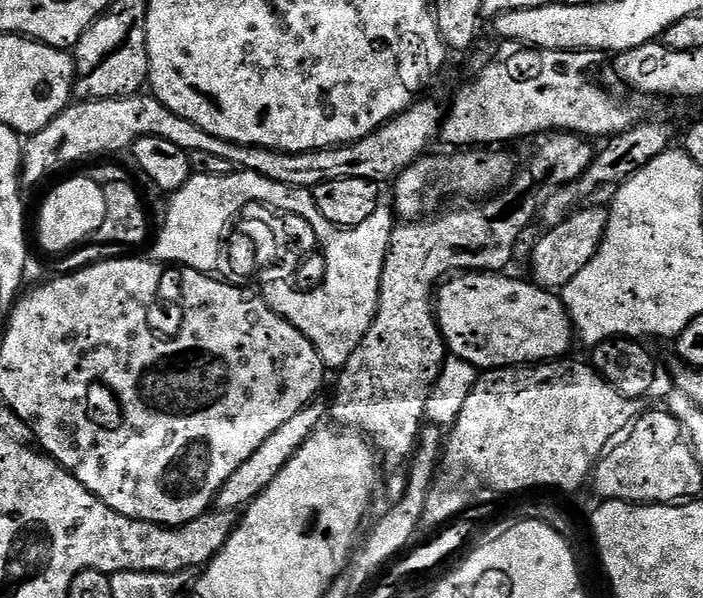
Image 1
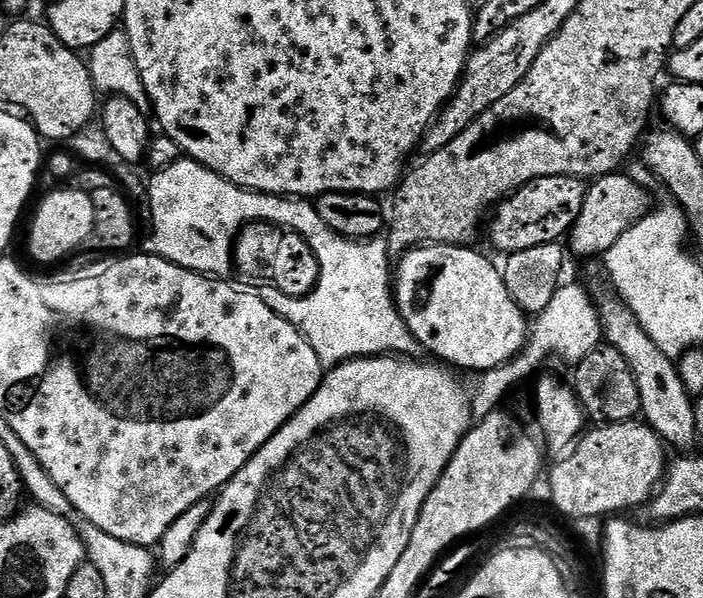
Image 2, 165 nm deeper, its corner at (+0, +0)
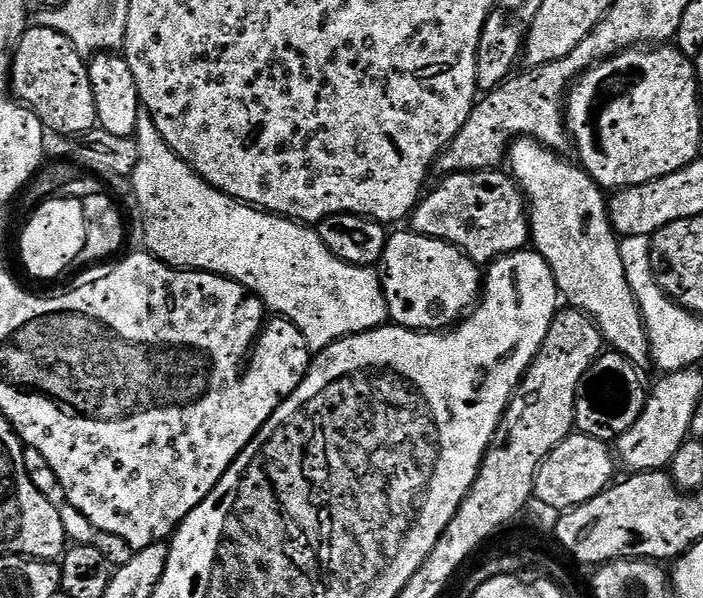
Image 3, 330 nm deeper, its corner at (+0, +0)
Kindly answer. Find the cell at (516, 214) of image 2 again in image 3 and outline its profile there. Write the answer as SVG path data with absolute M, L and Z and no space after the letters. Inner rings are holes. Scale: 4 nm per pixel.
M507 171L454 172L443 179L412 209L411 231L452 244L481 266L529 247L532 225L528 223L528 205Z

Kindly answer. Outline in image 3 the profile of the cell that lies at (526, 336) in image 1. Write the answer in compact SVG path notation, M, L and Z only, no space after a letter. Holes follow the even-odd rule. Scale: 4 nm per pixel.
M411 230L393 231L389 235L382 261L382 279L391 323L402 328L411 328L413 332L444 330L455 325L471 313L482 295L481 265L475 264L460 248Z

